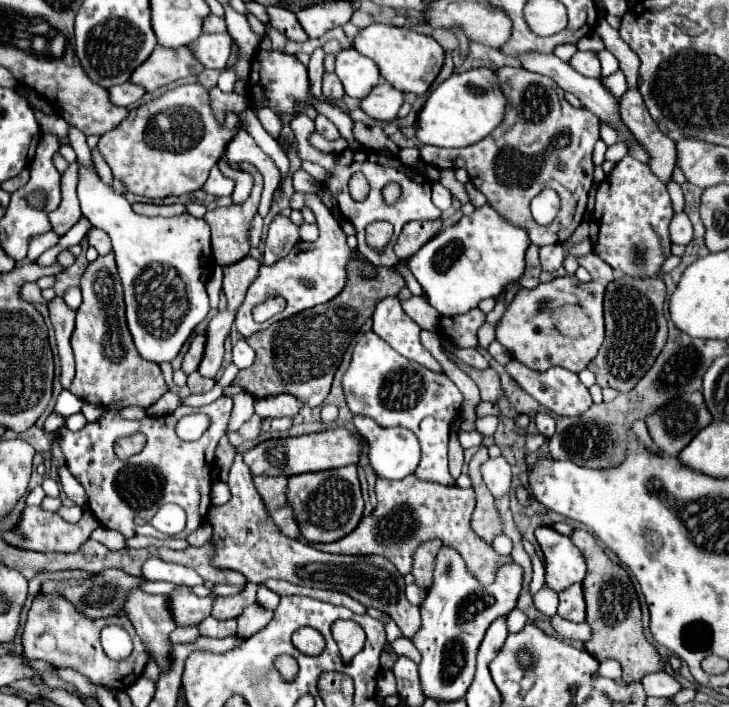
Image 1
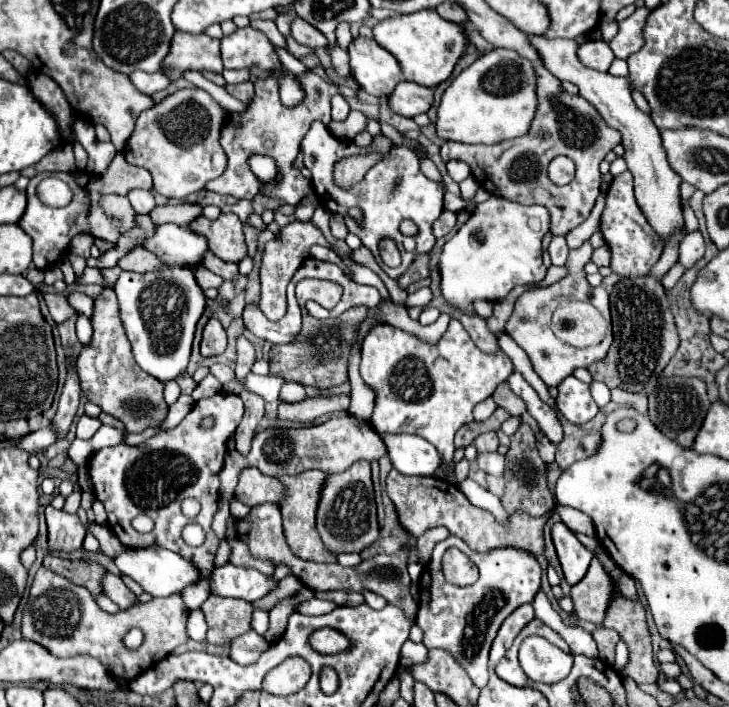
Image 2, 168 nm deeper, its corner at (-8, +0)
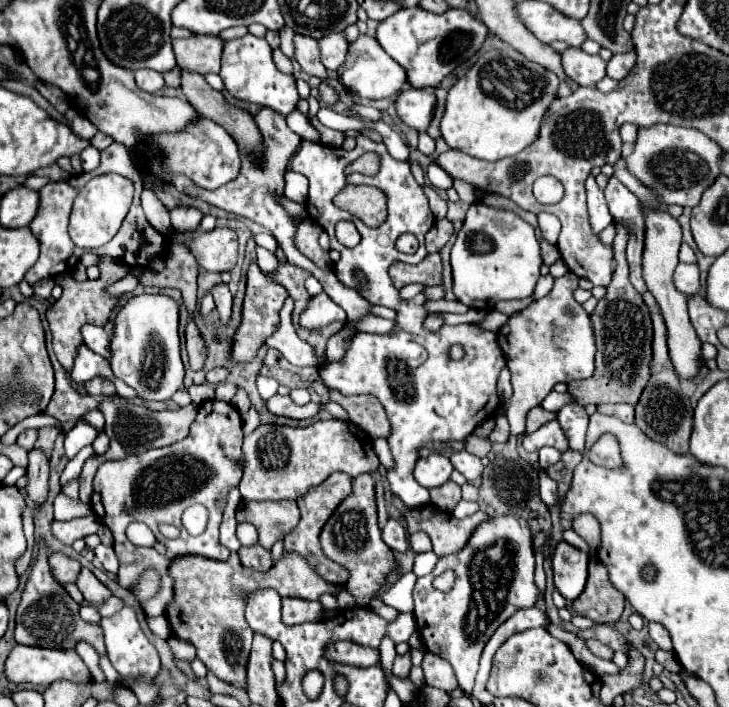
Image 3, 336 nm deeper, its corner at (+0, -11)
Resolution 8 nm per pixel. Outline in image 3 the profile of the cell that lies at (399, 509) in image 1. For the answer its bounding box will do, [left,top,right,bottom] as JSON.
[394,498,490,556]

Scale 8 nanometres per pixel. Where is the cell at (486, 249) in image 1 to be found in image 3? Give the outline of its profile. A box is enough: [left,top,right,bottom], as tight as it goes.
[452,202,540,310]

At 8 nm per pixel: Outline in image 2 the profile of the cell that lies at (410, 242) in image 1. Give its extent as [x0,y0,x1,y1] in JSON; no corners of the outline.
[432,211,456,239]

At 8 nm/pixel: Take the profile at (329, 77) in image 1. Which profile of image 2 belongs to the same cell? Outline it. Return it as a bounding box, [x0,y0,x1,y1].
[332,45,350,77]

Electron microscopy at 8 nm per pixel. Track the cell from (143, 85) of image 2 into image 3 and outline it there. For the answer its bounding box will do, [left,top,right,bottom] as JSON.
[136,68,164,94]

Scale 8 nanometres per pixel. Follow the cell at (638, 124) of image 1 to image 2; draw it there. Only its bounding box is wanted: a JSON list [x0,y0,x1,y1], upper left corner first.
[682,201,698,231]

